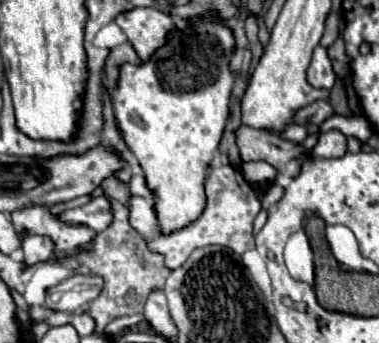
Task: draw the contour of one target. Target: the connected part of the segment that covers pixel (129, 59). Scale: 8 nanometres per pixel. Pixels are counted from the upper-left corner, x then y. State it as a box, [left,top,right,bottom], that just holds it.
[105,43,141,89]

